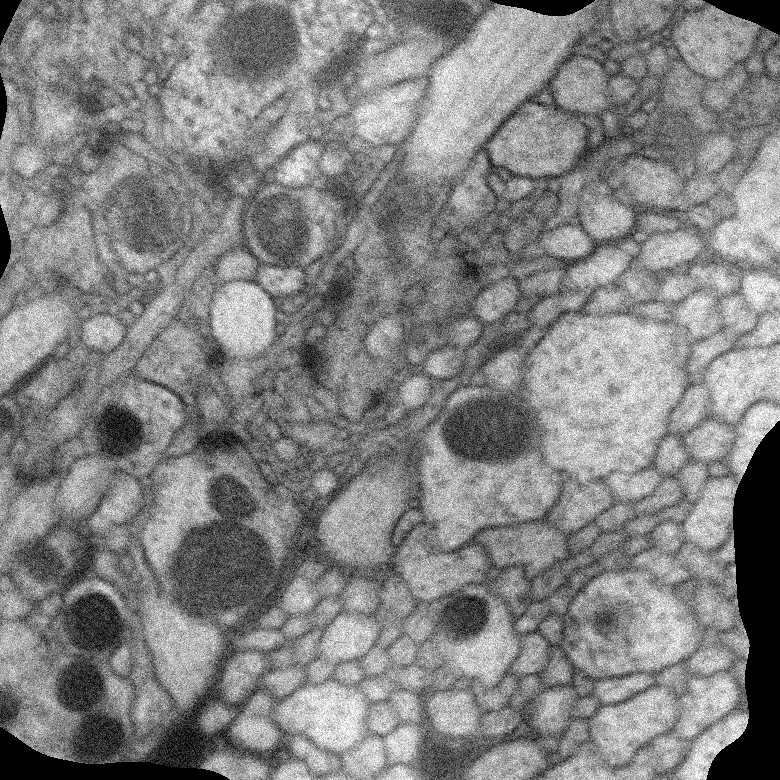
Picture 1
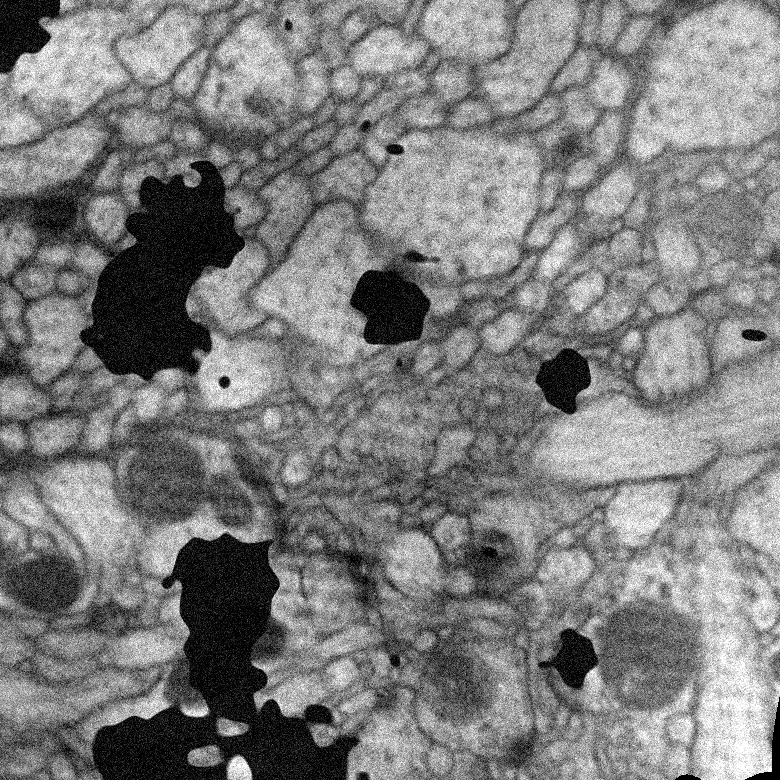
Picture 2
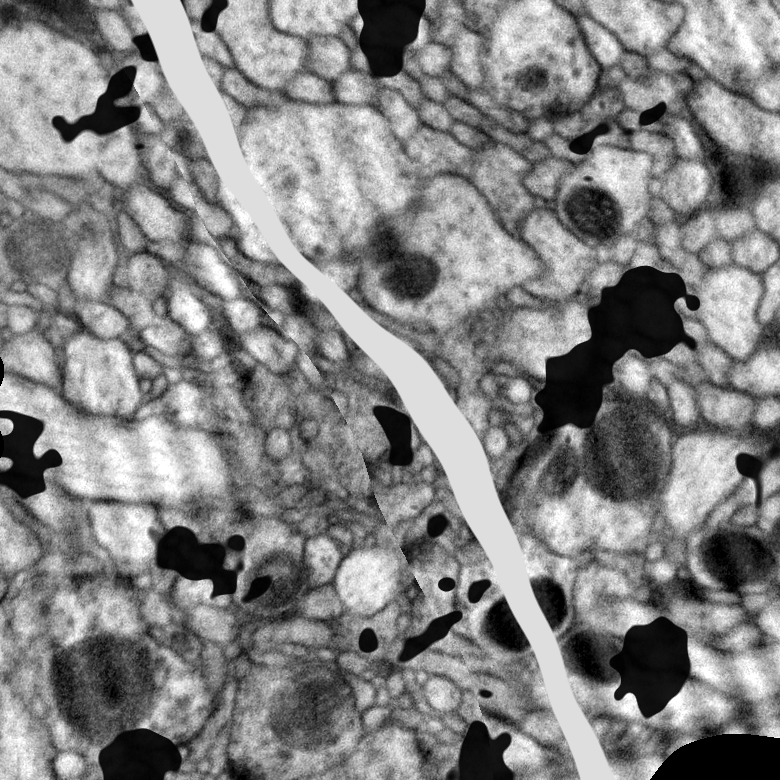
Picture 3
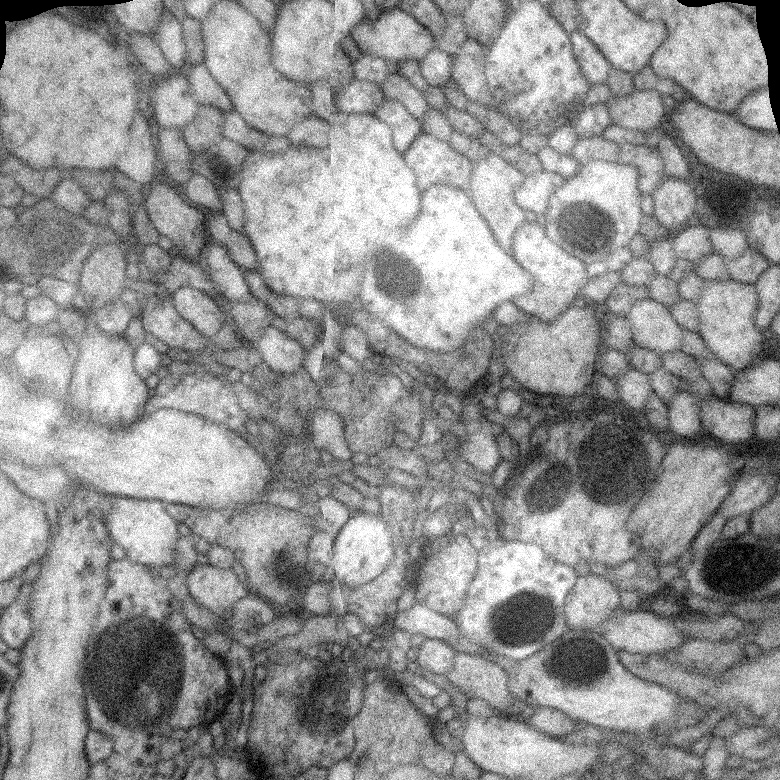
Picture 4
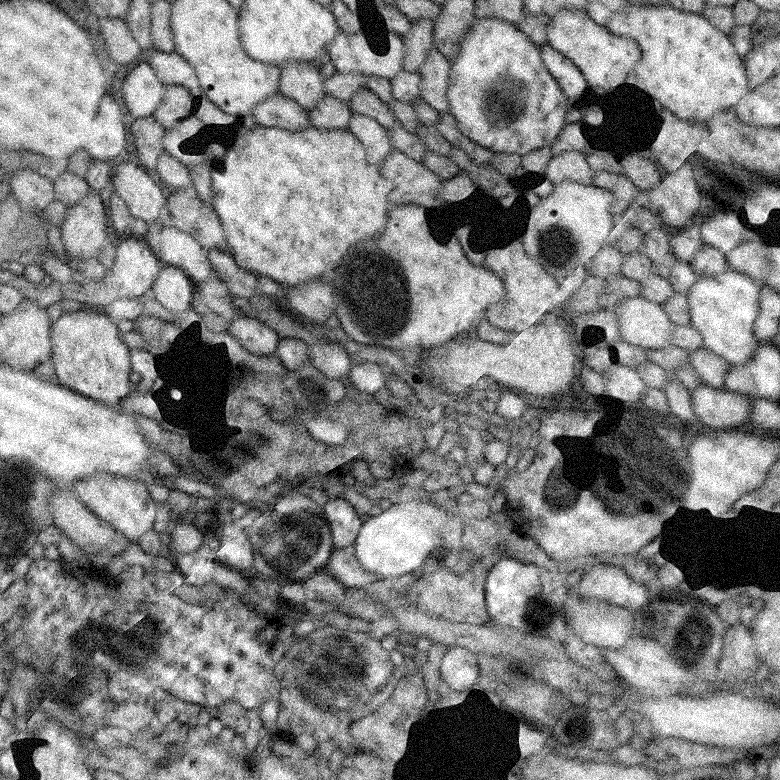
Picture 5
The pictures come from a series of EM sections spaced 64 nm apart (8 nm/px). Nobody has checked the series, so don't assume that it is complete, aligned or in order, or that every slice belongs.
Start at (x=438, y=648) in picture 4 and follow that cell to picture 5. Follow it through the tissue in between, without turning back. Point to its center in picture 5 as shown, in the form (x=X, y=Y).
(x=460, y=667)

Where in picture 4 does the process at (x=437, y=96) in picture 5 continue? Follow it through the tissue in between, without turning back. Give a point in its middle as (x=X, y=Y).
(x=470, y=65)

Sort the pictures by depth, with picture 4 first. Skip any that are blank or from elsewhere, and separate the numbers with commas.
4, 2, 3, 1, 5

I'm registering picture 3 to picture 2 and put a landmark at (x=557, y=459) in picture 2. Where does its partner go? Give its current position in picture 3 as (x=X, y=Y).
(x=219, y=481)

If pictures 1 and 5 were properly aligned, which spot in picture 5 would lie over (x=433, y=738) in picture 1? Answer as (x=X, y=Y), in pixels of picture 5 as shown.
(x=708, y=208)

